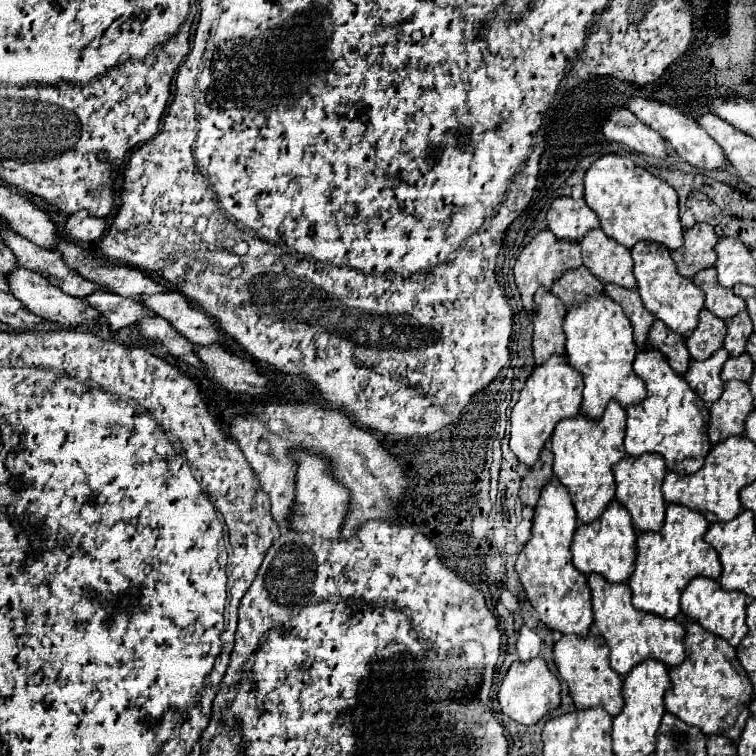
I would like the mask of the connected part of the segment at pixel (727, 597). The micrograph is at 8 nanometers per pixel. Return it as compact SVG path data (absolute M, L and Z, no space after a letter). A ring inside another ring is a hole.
M696 576L696 580L690 580L688 588L682 592L682 614L688 616L690 620L696 620L708 632L726 638L732 646L738 646L744 634L748 632L746 604L748 604L748 598L742 592L724 592L724 588L720 588L716 580L708 580L702 576Z

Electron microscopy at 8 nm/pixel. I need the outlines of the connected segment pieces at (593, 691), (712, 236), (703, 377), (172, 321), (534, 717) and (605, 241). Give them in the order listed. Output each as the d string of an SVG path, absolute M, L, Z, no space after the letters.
M590 628L588 636L582 638L568 638L562 636L554 644L554 662L560 672L560 678L568 684L570 696L576 704L576 708L592 708L602 706L610 716L616 716L622 708L622 678L610 668L608 664L608 644L602 640L602 636Z
M700 222L700 224L694 224L692 228L686 228L684 246L678 250L672 250L672 258L676 260L678 272L686 278L692 278L702 268L714 266L716 242L718 242L718 236L710 224Z
M724 348L716 350L708 360L694 362L688 366L688 372L684 374L684 380L690 384L694 392L704 402L714 402L722 394L722 380L720 380L720 370L728 358L728 352Z
M180 292L140 296L138 302L142 302L152 314L168 320L168 324L184 334L192 344L226 344L218 326L204 312L194 308Z
M532 658L526 662L512 662L512 666L508 668L504 682L500 686L498 700L500 700L502 712L506 716L510 716L514 722L530 726L530 724L536 724L550 710L558 708L558 704L560 704L560 682L548 670L548 664L542 658Z
M600 228L588 232L580 242L584 266L600 282L614 282L624 288L634 288L636 280L632 276L630 250L616 244L612 238L604 236Z

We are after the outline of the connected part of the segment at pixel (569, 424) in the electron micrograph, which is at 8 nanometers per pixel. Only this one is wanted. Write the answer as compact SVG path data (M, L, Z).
M610 400L602 418L592 420L580 412L574 418L558 422L552 432L550 448L554 452L554 474L568 488L578 518L584 524L596 520L606 510L610 500L614 500L616 484L612 466L626 456L624 430L626 430L626 412L616 400Z

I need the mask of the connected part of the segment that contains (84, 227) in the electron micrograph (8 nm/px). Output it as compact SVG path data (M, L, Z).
M80 210L76 214L70 214L64 224L64 234L78 244L94 242L98 240L106 230L106 222L102 218L88 216L86 210Z

